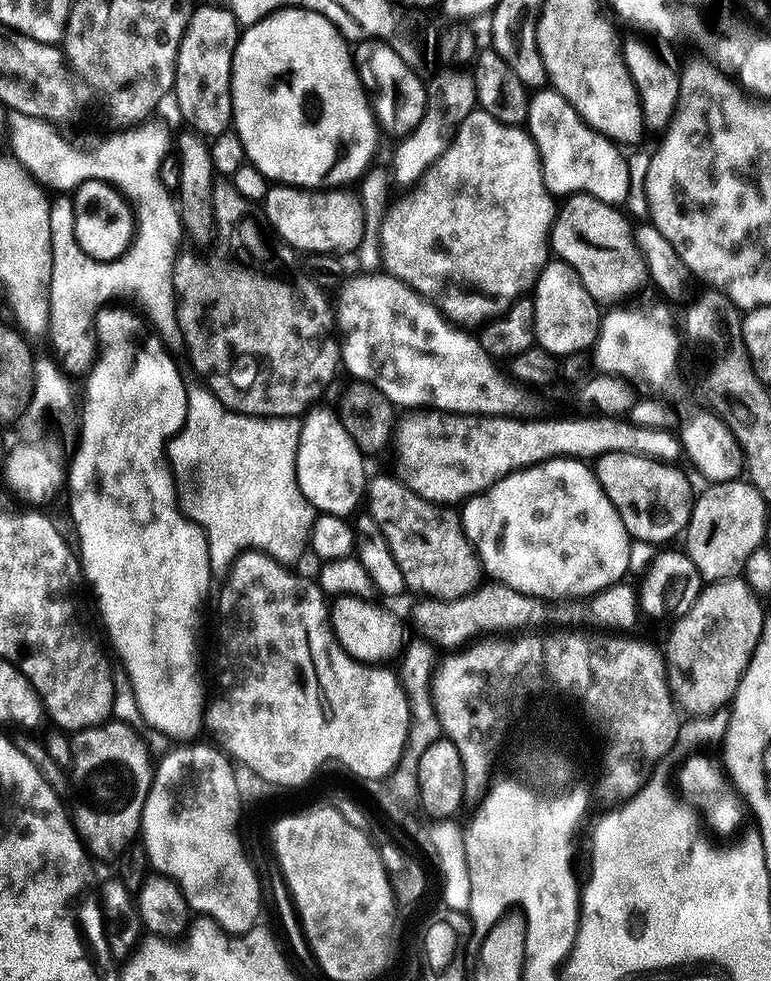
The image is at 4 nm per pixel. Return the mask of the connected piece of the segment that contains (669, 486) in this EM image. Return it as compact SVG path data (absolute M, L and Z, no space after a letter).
M611 452L595 457L594 471L606 498L614 502L628 535L633 541L660 544L685 531L690 522L694 491L688 476L675 463L649 456Z

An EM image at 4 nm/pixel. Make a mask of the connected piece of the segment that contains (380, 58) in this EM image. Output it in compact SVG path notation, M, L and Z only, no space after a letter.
M365 40L354 48L356 73L360 75L361 86L367 93L376 116L376 123L383 135L403 138L411 134L414 126L422 122L422 114L428 105L428 90L421 73L411 64L402 62L389 44L382 40Z

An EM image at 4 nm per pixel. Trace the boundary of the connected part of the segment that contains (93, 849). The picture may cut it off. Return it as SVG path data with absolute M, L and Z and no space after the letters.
M117 719L93 728L83 728L81 732L71 737L71 745L72 804L70 800L70 815L76 826L76 832L80 836L80 842L84 845L89 857L97 861L98 859L112 860L120 855L123 857L133 847L132 839L136 840L141 835L140 820L143 818L143 806L152 784L153 757L135 730Z

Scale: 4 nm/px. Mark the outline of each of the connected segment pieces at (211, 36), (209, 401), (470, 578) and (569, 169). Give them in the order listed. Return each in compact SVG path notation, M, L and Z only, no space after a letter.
M215 2L193 7L192 17L178 46L176 80L172 92L176 108L191 131L211 138L229 131L232 124L232 59L236 43L240 41L241 25L230 10L219 8Z
M195 386L188 389L188 409L186 410L186 422L180 427L175 437L168 441L168 463L172 465L172 474L176 477L176 494L180 501L180 510L189 520L196 521L204 529L208 537L208 553L210 554L210 566L212 575L216 578L224 578L229 574L229 569L235 563L240 553L246 551L264 552L272 556L277 563L292 566L295 560L300 560L310 548L312 539L312 523L316 521L317 511L310 501L304 497L298 486L296 477L296 455L298 454L298 438L300 437L300 420L294 416L247 416L241 412L232 412L212 393L207 386Z
M388 474L388 476L376 476L373 480L371 477L367 481L366 512L374 518L374 522L378 522L382 538L390 542L390 554L394 554L394 558L398 561L405 589L409 593L420 592L416 594L433 600L457 600L480 587L482 583L480 554L468 541L468 535L464 533L464 524L460 521L460 512L455 507L434 504L414 494L414 490L410 490L402 481L397 480L395 475Z
M548 86L531 93L526 131L536 143L544 184L553 197L567 198L585 192L613 206L627 201L630 174L625 153L620 153L623 151L616 141L590 127L562 94Z

